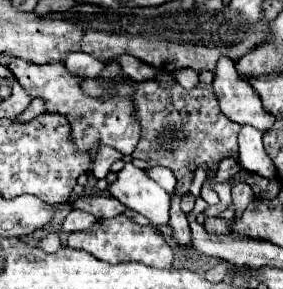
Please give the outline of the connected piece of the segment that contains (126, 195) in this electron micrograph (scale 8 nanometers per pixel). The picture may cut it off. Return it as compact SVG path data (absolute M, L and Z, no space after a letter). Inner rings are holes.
M125 163L125 167L117 173L117 181L111 183L107 191L109 195L123 201L125 207L147 217L151 225L159 227L169 223L171 195L133 163Z

